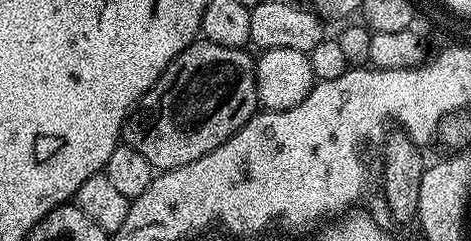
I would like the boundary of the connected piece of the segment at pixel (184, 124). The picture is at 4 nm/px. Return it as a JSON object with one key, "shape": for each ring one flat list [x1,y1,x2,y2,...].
{"shape":[[209,43,191,45,173,66,174,78,157,90,158,98,150,109,143,111,142,118,127,117,121,140,140,151,156,171,179,169,216,151,260,109,254,74,256,61,246,52,245,48,229,49]]}

